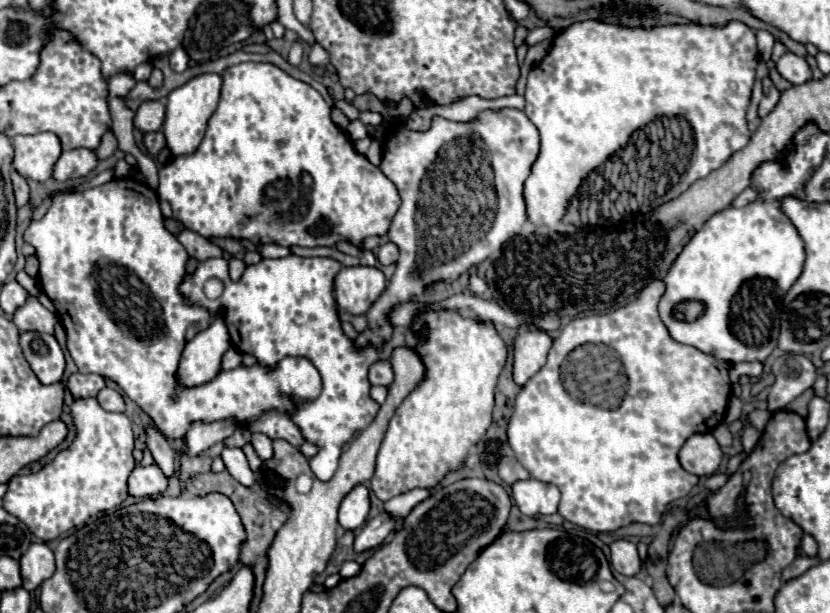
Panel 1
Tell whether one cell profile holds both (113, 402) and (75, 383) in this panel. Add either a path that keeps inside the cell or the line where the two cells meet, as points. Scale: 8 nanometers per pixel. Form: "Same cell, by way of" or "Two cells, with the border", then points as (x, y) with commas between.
Two cells, with the border (97, 397), (98, 392), (100, 392), (100, 390), (103, 390), (105, 387), (109, 385)

